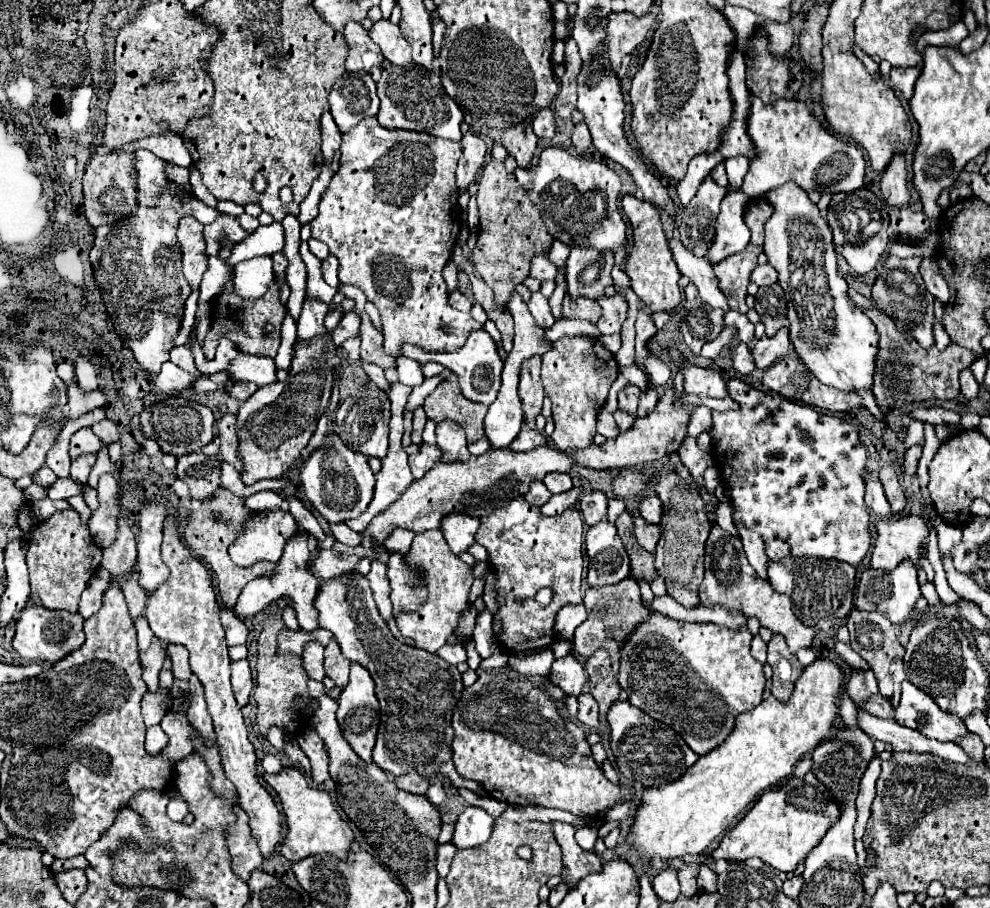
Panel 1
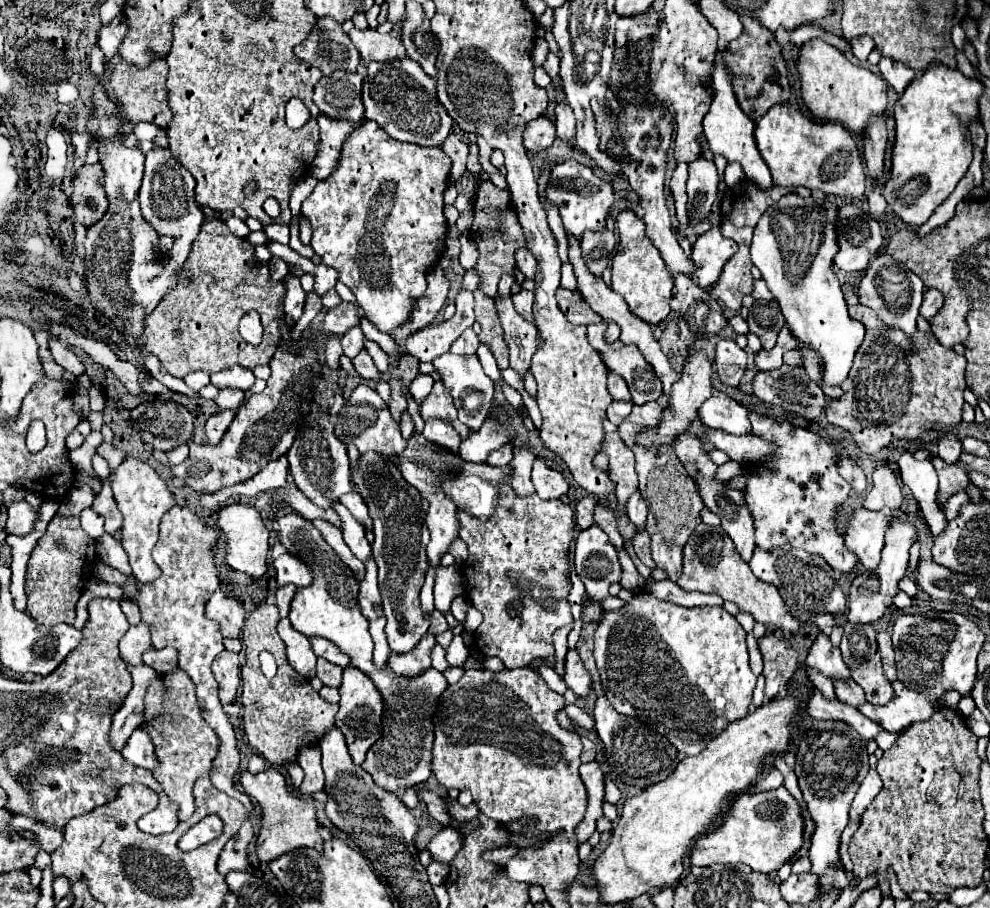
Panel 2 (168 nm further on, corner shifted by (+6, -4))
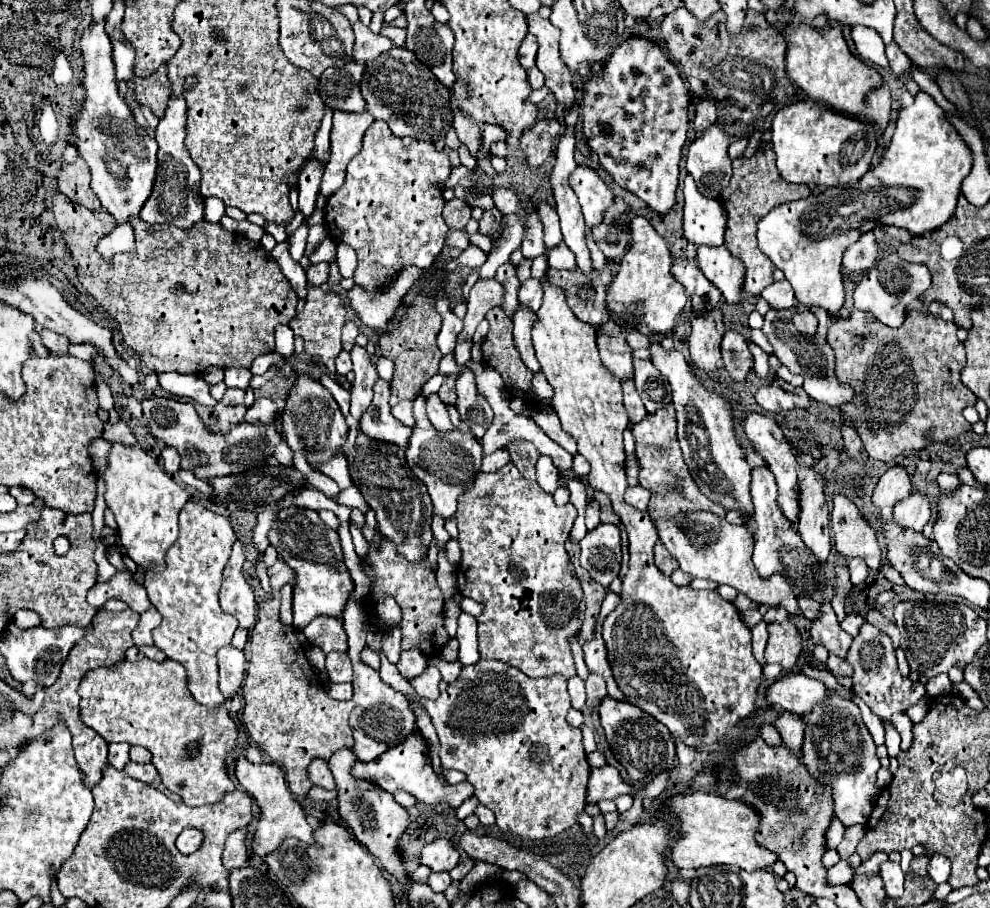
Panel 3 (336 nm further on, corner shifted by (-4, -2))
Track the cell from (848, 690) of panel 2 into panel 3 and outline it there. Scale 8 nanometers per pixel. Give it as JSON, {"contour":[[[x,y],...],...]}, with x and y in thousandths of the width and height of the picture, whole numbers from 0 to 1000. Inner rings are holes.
{"contour":[[[837,721],[837,728],[835,728],[835,732],[837,732],[837,739],[841,741],[841,743],[849,743],[849,746],[860,746],[860,732],[856,732],[856,728],[852,726],[847,726],[847,724],[843,724],[843,721]]]}

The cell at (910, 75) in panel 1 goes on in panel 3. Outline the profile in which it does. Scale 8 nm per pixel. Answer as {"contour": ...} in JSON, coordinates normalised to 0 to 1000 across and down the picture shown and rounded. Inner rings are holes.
{"contour":[[[900,47],[896,50],[896,65],[898,65],[898,74],[902,76],[902,83],[904,85],[912,85],[920,78],[920,67],[918,63],[906,52],[906,47]]]}

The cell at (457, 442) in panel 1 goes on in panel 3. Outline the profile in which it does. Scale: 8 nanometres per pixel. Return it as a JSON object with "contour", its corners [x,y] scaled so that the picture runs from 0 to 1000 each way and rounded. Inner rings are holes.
{"contour":[[[435,435],[431,439],[431,459],[435,464],[435,468],[443,475],[449,475],[449,472],[460,472],[460,468],[456,466],[454,461],[454,455],[452,455],[452,446],[441,437],[441,435]]]}

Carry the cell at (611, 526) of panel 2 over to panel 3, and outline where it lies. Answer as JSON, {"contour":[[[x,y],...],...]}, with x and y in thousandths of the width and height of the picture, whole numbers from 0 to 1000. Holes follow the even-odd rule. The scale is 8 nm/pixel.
{"contour":[[[601,541],[599,543],[599,550],[603,550],[607,554],[607,576],[619,576],[619,578],[625,580],[627,578],[627,572],[619,565],[615,547],[611,543],[607,543],[607,541]]]}

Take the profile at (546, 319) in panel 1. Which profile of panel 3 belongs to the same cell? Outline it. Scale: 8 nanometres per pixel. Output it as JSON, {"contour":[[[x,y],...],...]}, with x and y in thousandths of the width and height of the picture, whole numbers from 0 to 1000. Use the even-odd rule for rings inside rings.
{"contour":[[[534,307],[526,314],[524,331],[530,338],[534,338],[536,343],[542,343],[546,338],[546,329],[548,329],[548,318],[546,318],[546,312],[542,307]]]}

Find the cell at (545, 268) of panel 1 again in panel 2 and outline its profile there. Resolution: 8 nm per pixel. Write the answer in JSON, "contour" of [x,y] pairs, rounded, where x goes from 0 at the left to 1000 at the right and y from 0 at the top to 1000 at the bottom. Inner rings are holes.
{"contour":[[[528,272],[528,274],[522,276],[520,287],[522,287],[522,294],[528,298],[528,303],[530,303],[532,307],[538,307],[538,298],[542,296],[542,290],[540,290],[540,285],[538,285],[538,279],[536,279],[532,272]]]}

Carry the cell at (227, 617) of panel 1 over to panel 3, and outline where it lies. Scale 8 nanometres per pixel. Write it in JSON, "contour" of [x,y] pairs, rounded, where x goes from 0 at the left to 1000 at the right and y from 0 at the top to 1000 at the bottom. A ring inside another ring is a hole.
{"contour":[[[237,596],[231,620],[225,627],[225,644],[221,651],[223,671],[235,680],[239,680],[243,693],[254,693],[258,688],[258,657],[247,640],[243,627],[247,620],[245,600]]]}

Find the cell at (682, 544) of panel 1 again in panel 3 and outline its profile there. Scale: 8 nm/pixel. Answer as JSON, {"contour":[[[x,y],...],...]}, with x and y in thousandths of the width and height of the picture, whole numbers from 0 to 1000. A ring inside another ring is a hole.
{"contour":[[[676,444],[672,450],[666,450],[666,455],[656,455],[647,466],[639,468],[641,479],[641,501],[645,508],[645,534],[658,539],[658,552],[656,552],[656,567],[662,569],[688,569],[688,565],[698,563],[718,563],[722,567],[732,567],[734,563],[728,556],[722,556],[716,552],[706,536],[702,534],[698,519],[694,517],[690,508],[690,499],[686,494],[684,475],[682,475],[682,450]]]}

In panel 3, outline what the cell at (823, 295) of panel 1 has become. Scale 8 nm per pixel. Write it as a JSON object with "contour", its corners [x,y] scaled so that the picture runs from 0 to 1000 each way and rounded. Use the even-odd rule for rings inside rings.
{"contour":[[[928,100],[924,105],[924,113],[908,122],[904,149],[886,184],[880,184],[872,193],[872,197],[866,199],[866,204],[835,208],[827,215],[817,215],[815,219],[807,219],[779,230],[767,243],[765,252],[767,274],[771,276],[771,281],[779,285],[779,290],[783,290],[793,301],[793,307],[799,312],[807,336],[831,338],[839,351],[845,351],[843,343],[847,343],[854,334],[849,283],[856,276],[856,272],[862,270],[874,254],[874,250],[864,252],[864,248],[876,248],[878,243],[882,243],[892,248],[914,250],[922,259],[940,257],[948,252],[963,237],[967,217],[971,213],[971,199],[981,191],[981,184],[983,184],[981,164],[973,155],[969,144],[963,140],[963,135],[957,131],[955,120],[951,120],[938,102]]]}

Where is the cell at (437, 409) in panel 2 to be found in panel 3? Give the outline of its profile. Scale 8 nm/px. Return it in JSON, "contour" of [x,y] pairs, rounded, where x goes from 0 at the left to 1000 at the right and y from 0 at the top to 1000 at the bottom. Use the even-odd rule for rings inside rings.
{"contour":[[[452,413],[449,422],[443,428],[443,439],[449,446],[460,446],[460,417],[462,417],[460,413]]]}

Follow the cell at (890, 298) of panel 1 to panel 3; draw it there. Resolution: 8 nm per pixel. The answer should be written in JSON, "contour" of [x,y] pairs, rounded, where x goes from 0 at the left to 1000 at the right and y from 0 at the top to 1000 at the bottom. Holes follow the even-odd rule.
{"contour":[[[906,279],[894,281],[886,287],[886,292],[870,307],[866,314],[862,329],[864,329],[864,340],[878,343],[882,345],[890,356],[898,360],[908,360],[914,351],[914,340],[920,331],[926,331],[940,314],[940,301],[934,292],[926,290],[916,290],[906,283]]]}

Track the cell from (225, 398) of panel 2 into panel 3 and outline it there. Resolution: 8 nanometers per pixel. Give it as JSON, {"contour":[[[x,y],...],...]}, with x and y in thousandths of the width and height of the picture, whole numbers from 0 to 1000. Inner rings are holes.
{"contour":[[[229,428],[223,444],[225,446],[245,446],[247,439],[247,431],[245,428]]]}

